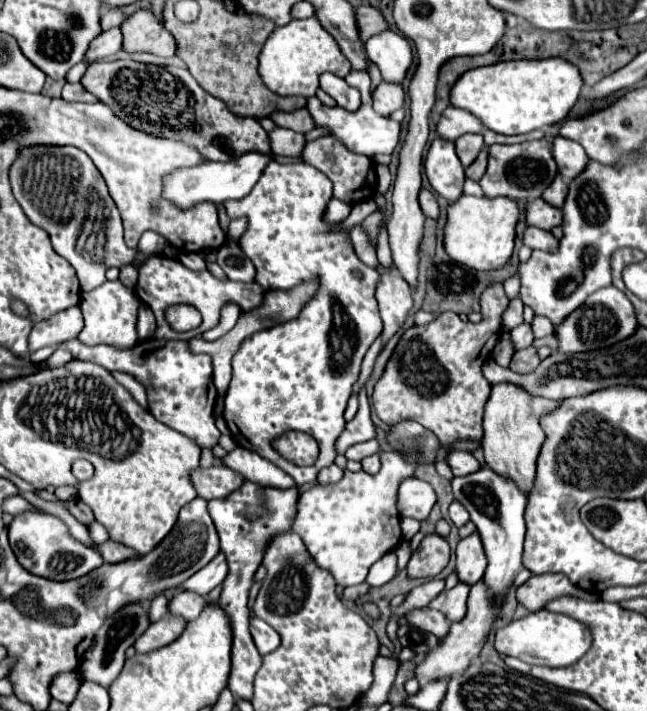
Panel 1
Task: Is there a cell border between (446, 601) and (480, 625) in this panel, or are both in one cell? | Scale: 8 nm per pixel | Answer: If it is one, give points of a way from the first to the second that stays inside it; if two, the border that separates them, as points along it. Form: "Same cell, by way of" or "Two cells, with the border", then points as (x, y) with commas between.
Two cells, with the border (451, 622), (459, 622), (459, 620), (462, 620), (466, 616), (467, 602), (471, 586)

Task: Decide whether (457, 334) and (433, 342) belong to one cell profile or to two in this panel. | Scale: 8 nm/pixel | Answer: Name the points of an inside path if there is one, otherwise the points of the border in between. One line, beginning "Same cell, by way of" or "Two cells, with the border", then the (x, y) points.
Same cell, by way of (445, 331)

